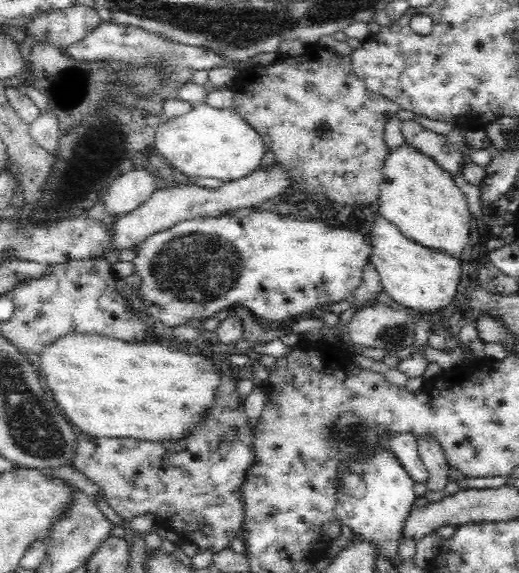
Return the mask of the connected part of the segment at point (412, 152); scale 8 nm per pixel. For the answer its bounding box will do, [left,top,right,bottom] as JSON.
[378,141,473,259]

